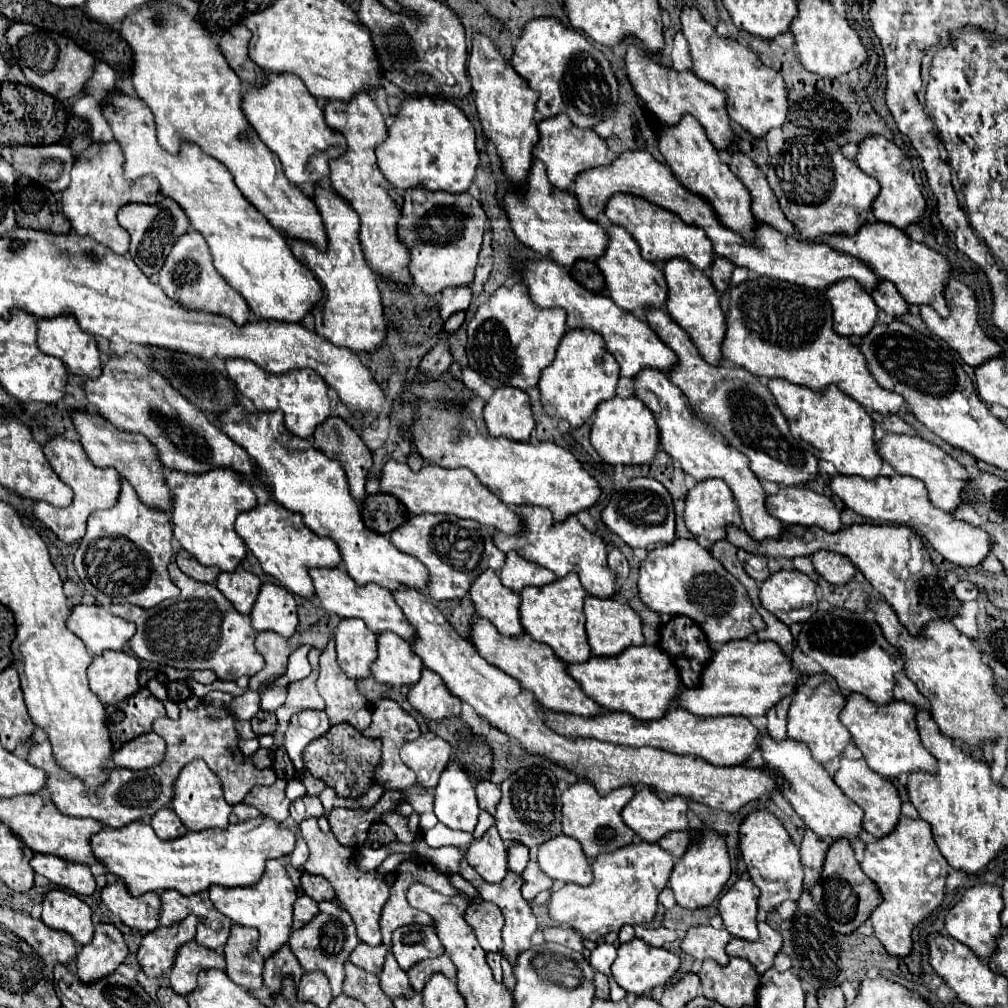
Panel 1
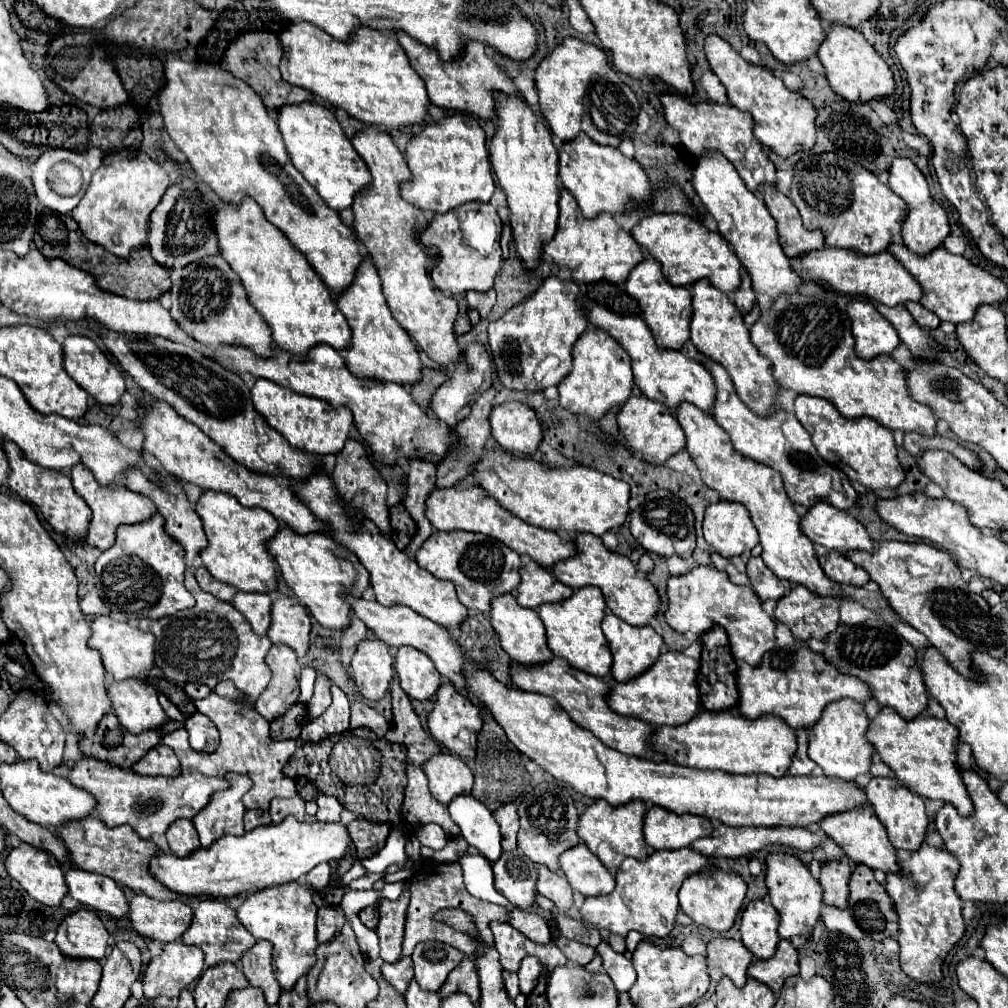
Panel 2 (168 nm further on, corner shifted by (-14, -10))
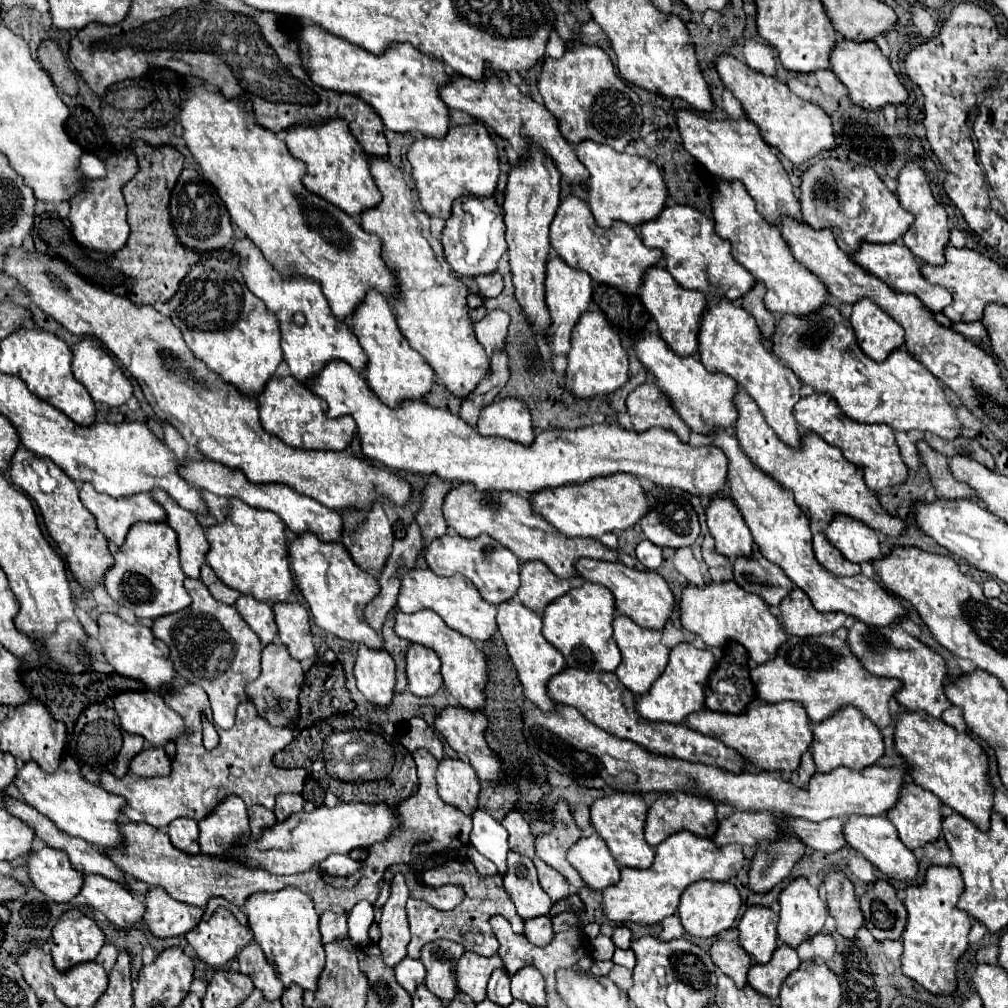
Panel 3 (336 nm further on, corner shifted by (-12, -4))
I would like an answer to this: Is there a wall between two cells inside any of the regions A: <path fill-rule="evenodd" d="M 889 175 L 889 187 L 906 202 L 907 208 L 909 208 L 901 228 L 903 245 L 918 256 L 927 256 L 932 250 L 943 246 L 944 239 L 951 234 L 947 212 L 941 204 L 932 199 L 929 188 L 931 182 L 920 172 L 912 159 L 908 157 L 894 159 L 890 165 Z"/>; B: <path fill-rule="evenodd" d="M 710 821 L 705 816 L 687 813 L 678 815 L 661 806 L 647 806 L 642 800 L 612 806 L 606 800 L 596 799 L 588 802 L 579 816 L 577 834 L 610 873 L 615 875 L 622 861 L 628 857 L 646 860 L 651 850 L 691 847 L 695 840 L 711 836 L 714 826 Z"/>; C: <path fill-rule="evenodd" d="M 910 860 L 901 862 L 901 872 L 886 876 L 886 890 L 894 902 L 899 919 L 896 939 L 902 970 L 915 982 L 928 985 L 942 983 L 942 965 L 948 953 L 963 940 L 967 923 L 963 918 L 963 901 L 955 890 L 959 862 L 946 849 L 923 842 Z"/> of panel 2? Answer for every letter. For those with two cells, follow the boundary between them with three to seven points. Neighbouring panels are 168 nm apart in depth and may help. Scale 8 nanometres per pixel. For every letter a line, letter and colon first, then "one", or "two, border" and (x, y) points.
A: one
B: two, border (648, 806), (643, 817), (642, 832), (650, 850)
C: one

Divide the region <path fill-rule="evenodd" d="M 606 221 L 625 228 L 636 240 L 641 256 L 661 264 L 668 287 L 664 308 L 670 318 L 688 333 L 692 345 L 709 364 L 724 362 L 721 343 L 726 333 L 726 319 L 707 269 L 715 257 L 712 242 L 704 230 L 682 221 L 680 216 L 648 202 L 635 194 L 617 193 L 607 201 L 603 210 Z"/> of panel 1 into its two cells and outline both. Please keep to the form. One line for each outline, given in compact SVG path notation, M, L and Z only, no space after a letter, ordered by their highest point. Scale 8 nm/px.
M617 193L607 201L603 210L606 221L625 228L636 240L641 250L641 256L649 262L663 264L670 258L685 258L697 269L707 271L715 257L712 242L704 230L682 221L680 216L648 202L635 194Z
M670 258L661 264L662 273L668 287L664 308L670 318L688 333L692 345L699 350L709 364L718 365L724 362L721 343L726 333L726 319L707 271L699 270L685 258Z

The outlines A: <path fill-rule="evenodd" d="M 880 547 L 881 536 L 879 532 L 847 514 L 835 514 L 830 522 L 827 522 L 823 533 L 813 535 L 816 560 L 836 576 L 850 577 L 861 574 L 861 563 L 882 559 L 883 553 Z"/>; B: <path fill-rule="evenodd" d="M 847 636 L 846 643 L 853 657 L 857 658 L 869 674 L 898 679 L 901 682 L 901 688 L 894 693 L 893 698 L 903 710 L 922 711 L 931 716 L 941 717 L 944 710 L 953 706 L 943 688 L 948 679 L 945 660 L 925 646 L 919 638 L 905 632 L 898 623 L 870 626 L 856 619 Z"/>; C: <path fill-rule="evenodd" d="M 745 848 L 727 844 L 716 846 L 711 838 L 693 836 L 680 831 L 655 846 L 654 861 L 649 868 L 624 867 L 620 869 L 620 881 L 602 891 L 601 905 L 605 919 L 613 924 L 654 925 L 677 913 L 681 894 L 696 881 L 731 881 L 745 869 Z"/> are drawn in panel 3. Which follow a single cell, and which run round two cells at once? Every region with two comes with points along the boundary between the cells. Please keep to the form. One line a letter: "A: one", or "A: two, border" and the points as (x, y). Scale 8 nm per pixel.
A: two, border (823, 532), (823, 535), (833, 547), (836, 547), (850, 561), (860, 564)
B: one
C: one

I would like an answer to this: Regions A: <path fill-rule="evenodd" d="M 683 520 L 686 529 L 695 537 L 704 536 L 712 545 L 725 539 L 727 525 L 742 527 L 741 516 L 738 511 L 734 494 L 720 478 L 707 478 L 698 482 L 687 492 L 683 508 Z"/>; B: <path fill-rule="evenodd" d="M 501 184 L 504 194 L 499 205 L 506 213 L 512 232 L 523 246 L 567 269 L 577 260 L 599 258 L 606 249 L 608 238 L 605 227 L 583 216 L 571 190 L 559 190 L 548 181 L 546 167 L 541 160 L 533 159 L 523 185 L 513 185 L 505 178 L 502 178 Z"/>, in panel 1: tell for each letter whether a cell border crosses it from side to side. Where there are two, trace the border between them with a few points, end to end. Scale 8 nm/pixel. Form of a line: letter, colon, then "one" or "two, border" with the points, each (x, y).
A: one
B: one

